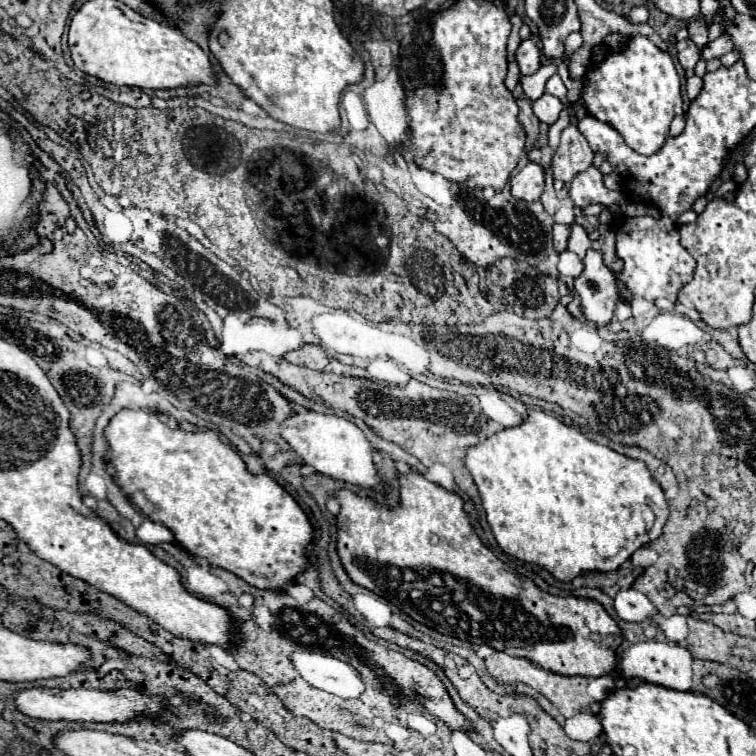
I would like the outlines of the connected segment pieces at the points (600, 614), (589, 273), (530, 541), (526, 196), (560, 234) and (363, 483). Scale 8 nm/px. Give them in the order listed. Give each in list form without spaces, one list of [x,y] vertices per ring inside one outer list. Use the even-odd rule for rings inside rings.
[[[417,471],[403,473],[397,481],[399,501],[393,507],[381,505],[371,497],[361,497],[351,489],[333,491],[333,497],[341,505],[337,515],[337,555],[353,583],[391,601],[415,621],[427,627],[433,623],[433,629],[441,635],[451,635],[473,645],[489,645],[507,655],[529,659],[557,675],[601,677],[617,673],[615,651],[623,637],[601,603],[583,597],[557,597],[541,591],[527,577],[493,567],[495,555],[475,535],[463,511],[463,501],[453,491],[427,481]]]
[[[587,251],[583,259],[583,273],[575,277],[573,289],[581,299],[583,317],[595,325],[609,325],[619,295],[615,273],[605,267],[601,251]]]
[[[537,409],[527,411],[527,415],[523,417],[521,425],[501,429],[501,431],[493,433],[491,437],[487,437],[485,441],[481,441],[481,443],[477,443],[473,447],[467,447],[463,461],[465,461],[467,471],[473,475],[473,481],[477,485],[477,491],[479,491],[479,497],[481,497],[481,503],[483,503],[483,509],[485,509],[487,523],[491,527],[491,533],[493,533],[497,545],[505,553],[509,553],[509,555],[513,555],[513,557],[517,557],[521,561],[529,561],[529,563],[545,567],[559,581],[571,581],[571,579],[575,579],[577,575],[581,575],[585,571],[615,571],[615,569],[619,569],[633,555],[635,549],[651,543],[653,539],[657,539],[661,535],[663,525],[665,525],[665,521],[669,517],[669,507],[667,507],[665,495],[663,495],[661,487],[657,485],[657,481],[653,479],[653,475],[649,473],[649,469],[645,467],[643,461],[629,459],[629,457],[619,455],[617,451],[613,451],[613,449],[609,449],[605,445],[589,441],[577,429],[573,429],[573,427],[565,425],[563,421],[559,421],[557,417],[547,415],[543,411],[537,411]]]
[[[527,163],[513,179],[511,179],[511,195],[523,201],[539,201],[543,193],[543,167],[537,163]]]
[[[553,225],[553,245],[555,245],[557,253],[561,253],[561,251],[567,249],[569,233],[571,233],[571,229],[567,225]]]
[[[315,411],[293,413],[281,423],[281,437],[301,457],[301,461],[311,465],[317,473],[325,473],[359,487],[375,487],[375,489],[383,487],[373,463],[375,449],[355,423],[339,415],[325,415]]]

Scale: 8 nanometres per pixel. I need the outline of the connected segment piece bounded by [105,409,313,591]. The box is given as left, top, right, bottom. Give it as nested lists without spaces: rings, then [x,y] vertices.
[[[123,409],[117,415],[113,415],[113,419],[109,421],[109,425],[105,427],[105,439],[109,443],[109,463],[115,469],[115,481],[117,485],[123,489],[123,493],[129,497],[131,503],[135,503],[139,507],[139,511],[149,517],[155,523],[161,523],[163,527],[171,529],[175,535],[175,541],[181,543],[187,551],[191,551],[197,557],[203,557],[209,561],[209,565],[215,567],[223,567],[231,573],[235,573],[237,577],[241,577],[243,581],[247,581],[249,585],[257,587],[257,589],[271,589],[271,591],[281,591],[285,583],[291,583],[295,579],[297,573],[301,573],[301,559],[305,559],[305,545],[313,539],[313,527],[307,519],[307,515],[303,513],[303,509],[295,503],[295,499],[271,477],[271,475],[253,475],[245,469],[245,463],[241,461],[239,453],[219,437],[217,431],[211,429],[203,429],[203,431],[183,431],[183,429],[169,429],[165,423],[159,421],[159,415],[153,411],[145,411],[145,409]]]

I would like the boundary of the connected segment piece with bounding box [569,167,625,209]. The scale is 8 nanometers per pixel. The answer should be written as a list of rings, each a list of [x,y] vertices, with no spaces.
[[[589,167],[583,173],[577,173],[569,187],[569,197],[575,201],[577,207],[587,207],[591,203],[603,203],[603,205],[621,205],[623,193],[621,191],[609,191],[603,185],[603,175],[597,167]]]

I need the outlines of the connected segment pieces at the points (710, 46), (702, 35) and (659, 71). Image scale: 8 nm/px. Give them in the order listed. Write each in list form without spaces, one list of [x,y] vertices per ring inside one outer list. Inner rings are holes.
[[[723,33],[719,39],[715,39],[713,43],[707,43],[707,47],[701,51],[701,55],[703,55],[703,59],[713,59],[713,57],[721,57],[723,53],[727,53],[727,51],[731,51],[733,49],[733,41],[731,41],[731,37],[727,35],[727,33]]]
[[[689,21],[687,23],[687,31],[689,31],[689,37],[691,41],[697,45],[697,47],[705,47],[707,43],[707,29],[705,29],[705,23],[703,21]]]
[[[631,37],[629,47],[625,51],[607,51],[603,63],[595,65],[591,63],[587,75],[585,75],[585,89],[583,89],[583,105],[585,109],[599,121],[609,123],[615,127],[625,143],[633,147],[641,155],[653,155],[657,153],[665,141],[669,139],[669,125],[675,115],[683,115],[683,99],[681,99],[681,81],[675,71],[673,59],[669,53],[663,53],[651,39],[647,37]]]

